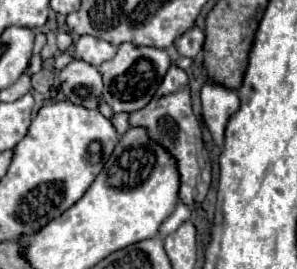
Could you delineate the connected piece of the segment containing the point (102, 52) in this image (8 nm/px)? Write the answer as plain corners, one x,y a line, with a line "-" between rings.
82,35
74,43
74,47
76,47
76,57
86,61
86,63
90,63
90,65
94,65
94,67
98,67
104,61
112,59
114,53
118,51
116,45
112,45
112,43
104,41
104,39
92,37
92,35

